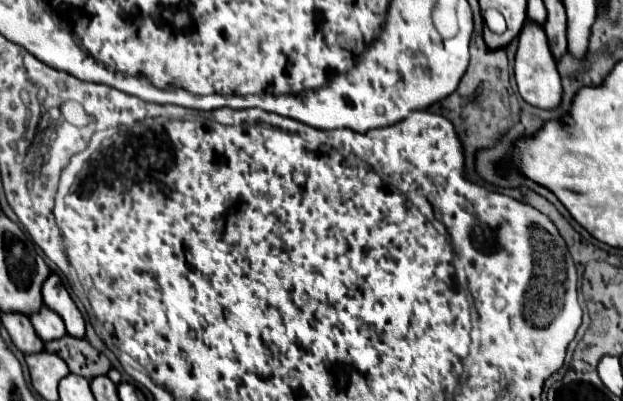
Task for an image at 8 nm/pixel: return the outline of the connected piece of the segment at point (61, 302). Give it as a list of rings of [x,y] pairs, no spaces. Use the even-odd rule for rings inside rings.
[[[52,273],[44,281],[42,297],[44,297],[44,303],[64,319],[66,331],[70,335],[84,337],[84,319],[82,319],[82,313],[78,311],[76,303],[72,301],[70,293],[66,291],[66,287],[62,285],[62,279],[56,273]]]

